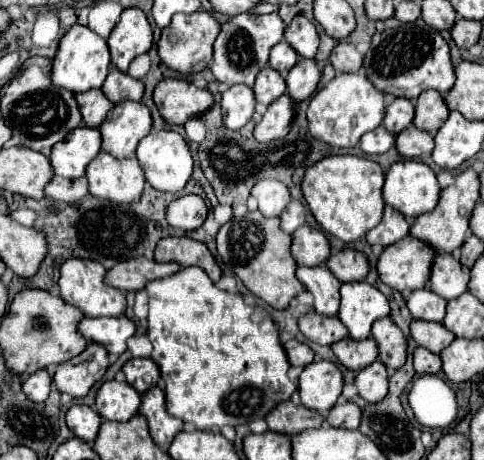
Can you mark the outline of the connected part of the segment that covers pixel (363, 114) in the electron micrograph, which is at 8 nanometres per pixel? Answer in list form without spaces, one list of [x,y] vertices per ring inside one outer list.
[[[343,73],[333,77],[309,103],[309,133],[331,147],[355,147],[363,133],[375,129],[385,117],[383,93],[377,91],[363,73]]]

